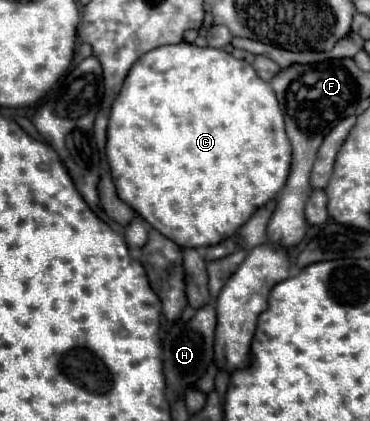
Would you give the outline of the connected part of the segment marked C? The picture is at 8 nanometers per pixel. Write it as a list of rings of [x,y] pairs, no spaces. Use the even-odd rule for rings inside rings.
[[[180,42],[174,46],[160,46],[144,54],[128,72],[120,94],[116,96],[110,120],[108,120],[108,144],[106,144],[106,158],[112,170],[112,178],[118,190],[118,196],[134,208],[152,228],[162,232],[166,238],[176,242],[182,248],[200,248],[200,246],[214,246],[238,232],[238,228],[268,200],[272,200],[284,186],[288,172],[290,172],[290,156],[292,146],[288,142],[286,130],[284,130],[284,116],[280,110],[280,104],[276,100],[276,94],[268,82],[264,82],[256,70],[244,62],[236,60],[232,54],[218,50],[218,48],[200,48],[193,43]]]

